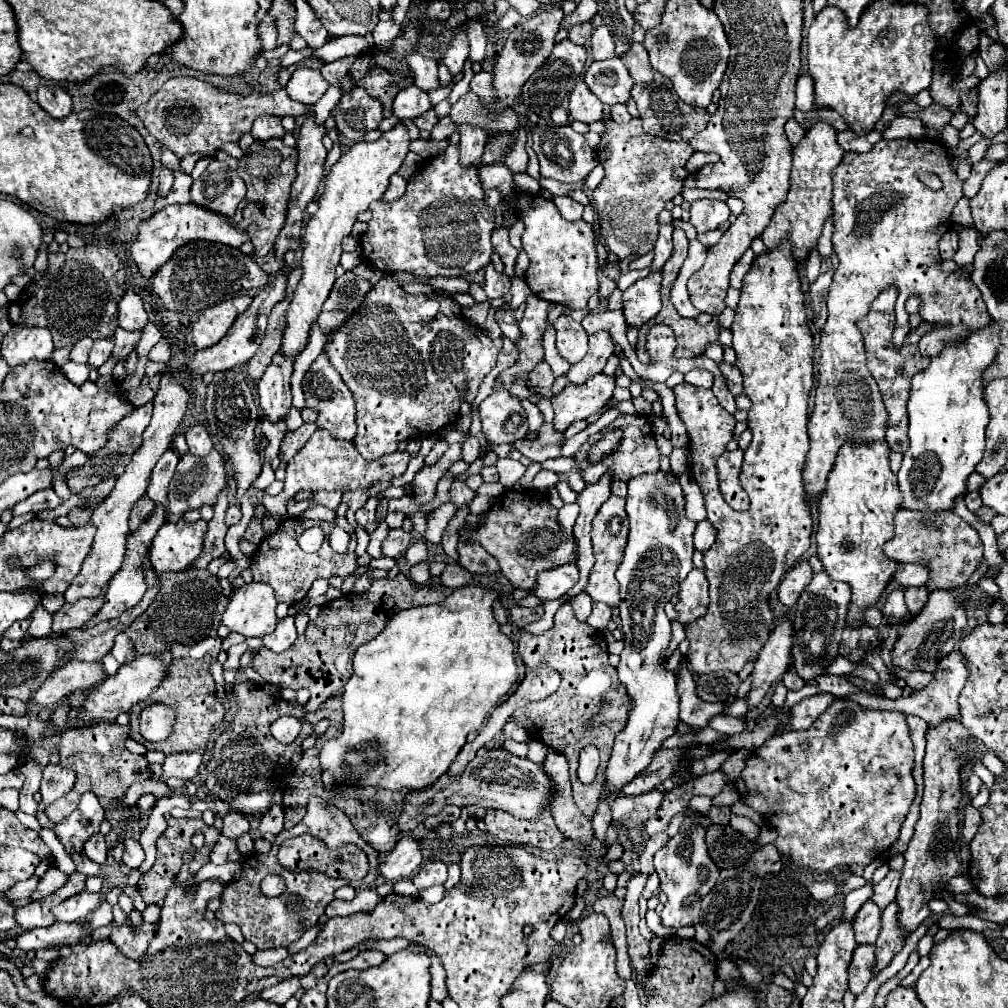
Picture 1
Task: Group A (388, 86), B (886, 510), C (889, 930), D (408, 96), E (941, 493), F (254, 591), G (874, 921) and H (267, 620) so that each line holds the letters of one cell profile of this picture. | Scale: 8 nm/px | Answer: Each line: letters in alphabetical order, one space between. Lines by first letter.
A
B
C
D
E
F H
G

